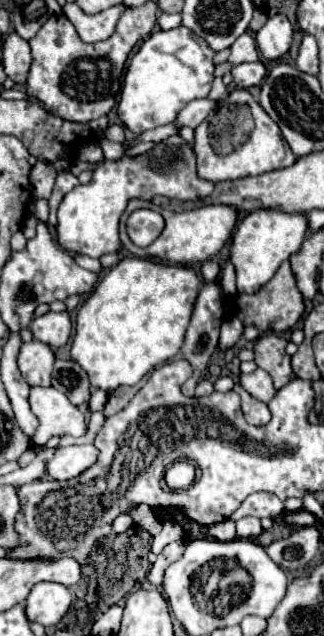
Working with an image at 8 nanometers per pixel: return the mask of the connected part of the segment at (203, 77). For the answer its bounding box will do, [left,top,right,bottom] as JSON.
[119,25,215,135]

